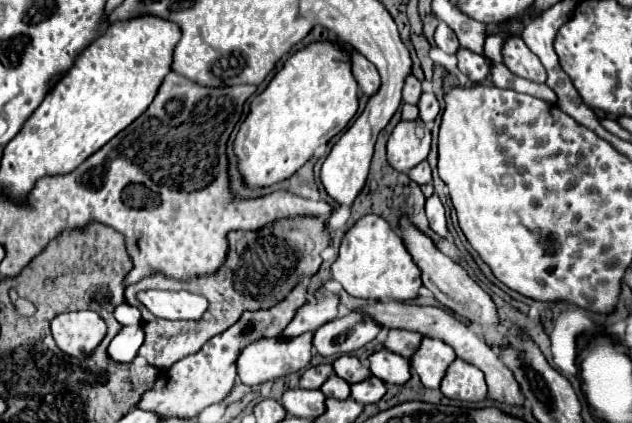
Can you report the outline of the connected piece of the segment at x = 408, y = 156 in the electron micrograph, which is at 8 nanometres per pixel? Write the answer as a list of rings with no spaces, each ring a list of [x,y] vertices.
[[[417,117],[413,121],[399,121],[387,141],[387,161],[393,169],[409,173],[421,163],[431,149],[431,131]]]

